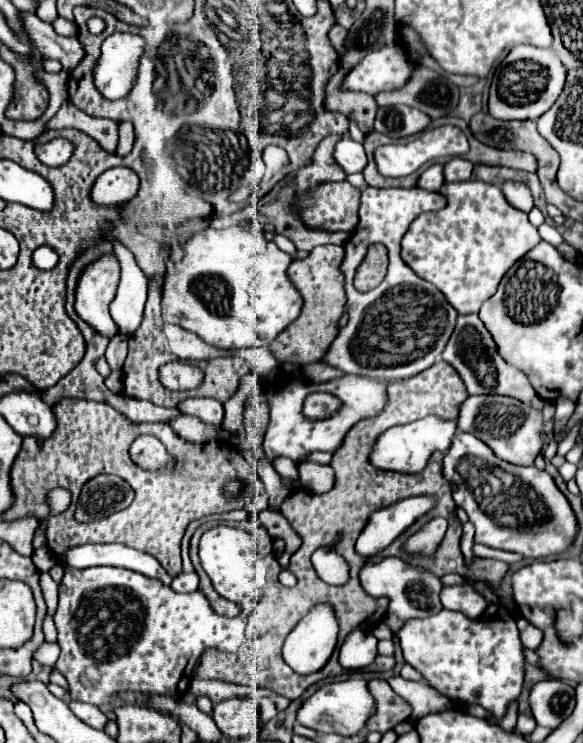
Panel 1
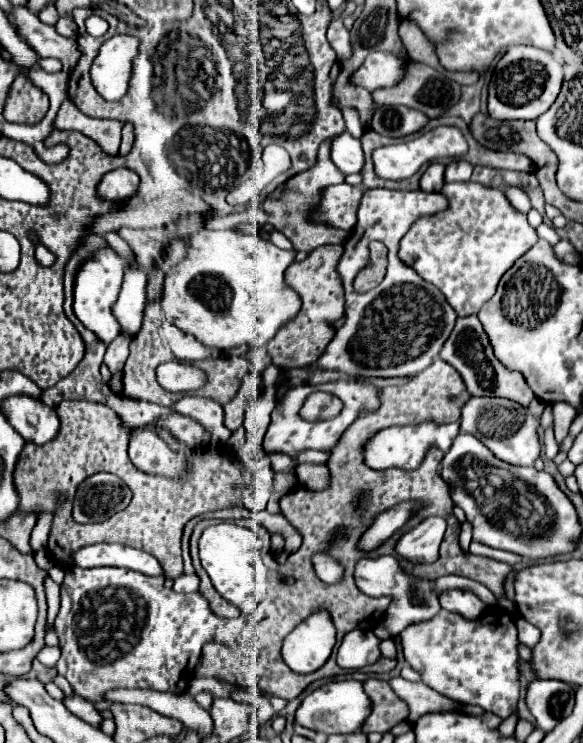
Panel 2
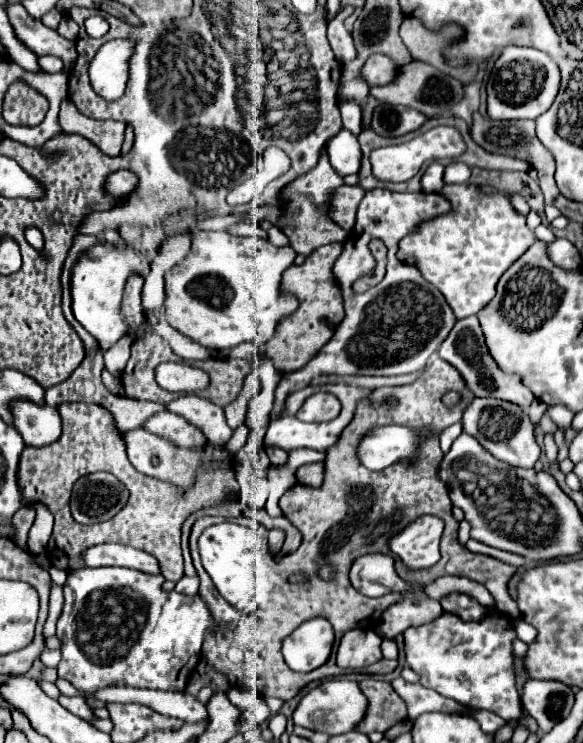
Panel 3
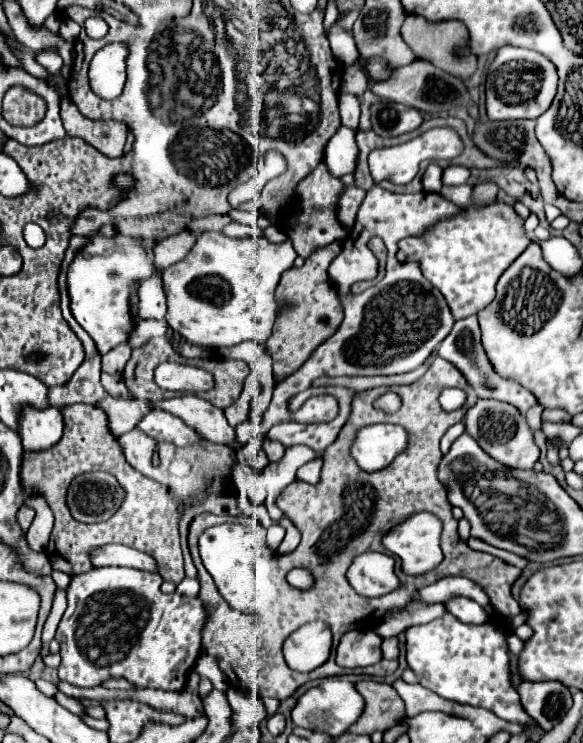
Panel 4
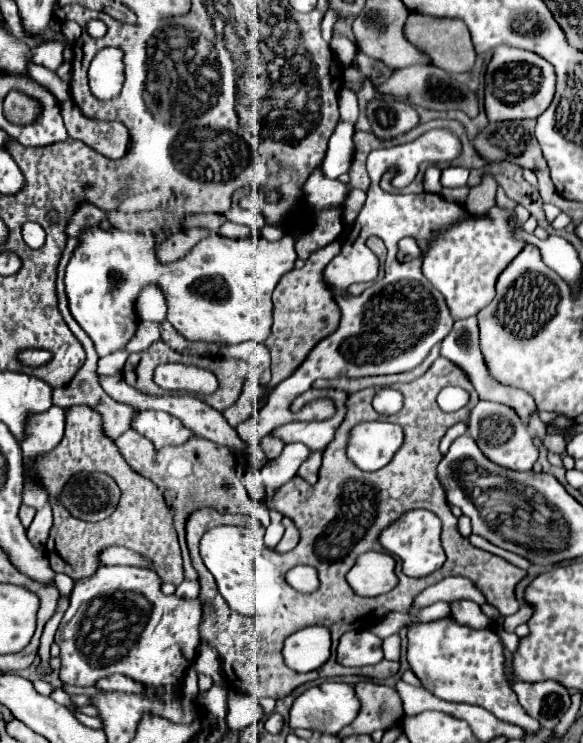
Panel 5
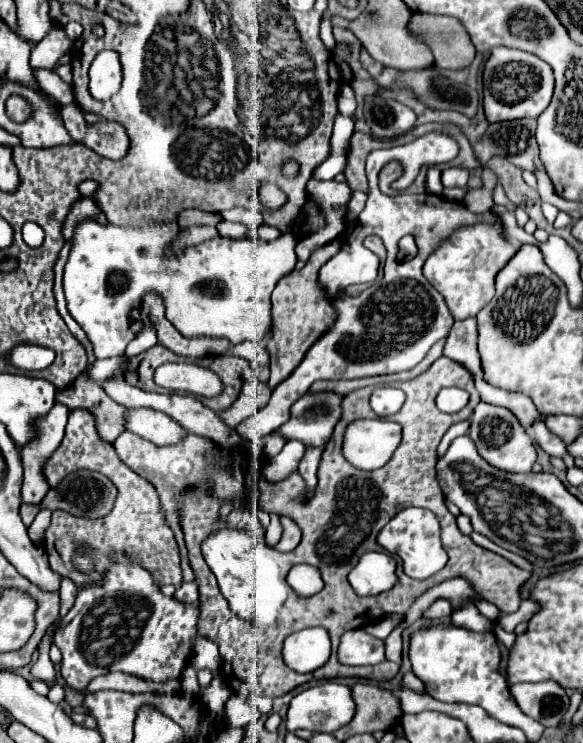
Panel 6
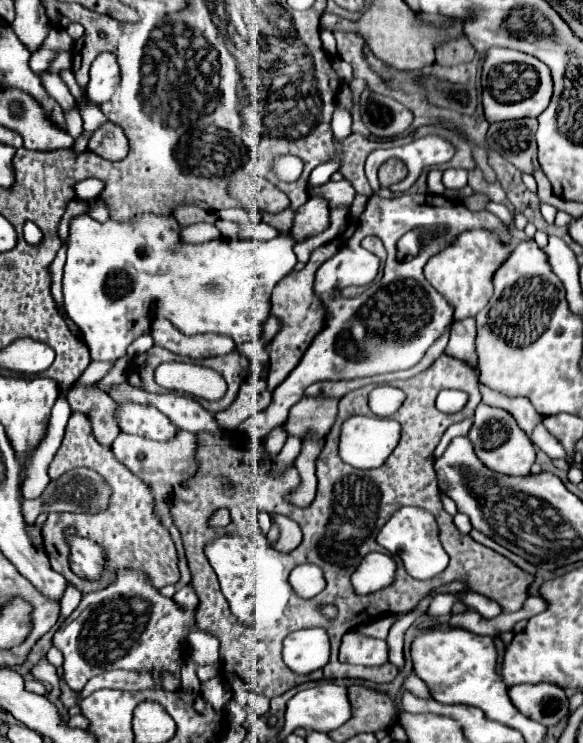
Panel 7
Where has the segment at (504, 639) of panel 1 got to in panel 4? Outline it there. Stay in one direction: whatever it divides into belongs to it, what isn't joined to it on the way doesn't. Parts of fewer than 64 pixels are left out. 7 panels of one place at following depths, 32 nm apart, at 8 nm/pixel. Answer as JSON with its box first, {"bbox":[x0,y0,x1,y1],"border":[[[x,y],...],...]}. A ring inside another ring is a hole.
{"bbox":[406,614,532,724],"border":[[[444,614],[422,626],[406,630],[406,660],[424,688],[458,704],[482,706],[496,716],[530,724],[532,718],[524,712],[518,692],[512,684],[510,656],[508,656],[508,624],[506,618],[496,614],[484,624],[464,624],[452,614]]]}

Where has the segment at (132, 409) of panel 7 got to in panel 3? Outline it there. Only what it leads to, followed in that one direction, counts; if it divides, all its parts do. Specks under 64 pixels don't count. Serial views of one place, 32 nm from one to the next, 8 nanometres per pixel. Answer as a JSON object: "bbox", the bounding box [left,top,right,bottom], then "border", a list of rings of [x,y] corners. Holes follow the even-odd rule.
{"bbox":[144,412,208,446],"border":[[[160,412],[152,416],[152,420],[144,424],[144,428],[178,446],[204,446],[208,442],[198,426],[186,422],[186,418],[172,412]]]}

